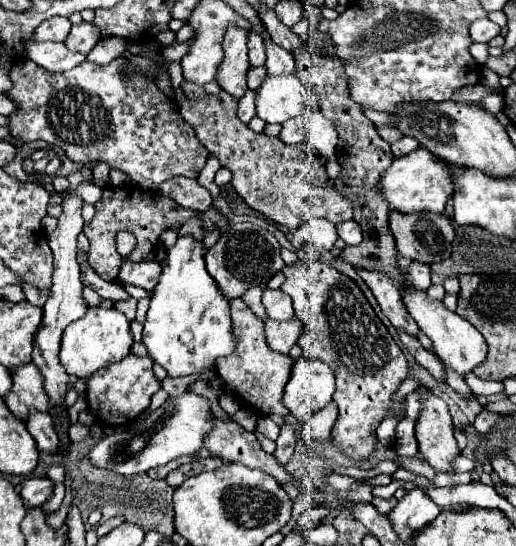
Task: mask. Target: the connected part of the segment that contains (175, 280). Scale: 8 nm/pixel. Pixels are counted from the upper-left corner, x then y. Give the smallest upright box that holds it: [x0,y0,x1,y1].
[142,235,236,377]

